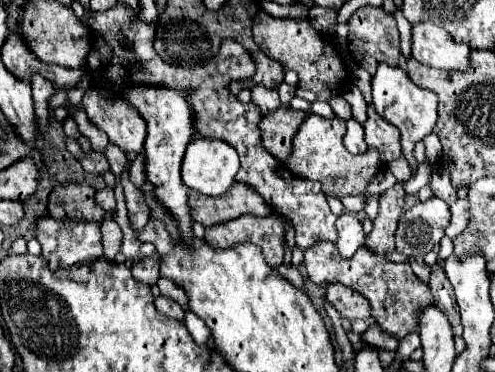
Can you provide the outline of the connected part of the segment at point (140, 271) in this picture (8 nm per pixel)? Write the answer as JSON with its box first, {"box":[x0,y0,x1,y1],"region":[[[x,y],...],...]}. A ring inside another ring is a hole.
{"box":[133,252,161,284],"region":[[[155,252],[153,256],[149,258],[141,258],[133,264],[133,276],[139,280],[139,282],[145,282],[145,284],[155,284],[159,278],[161,278],[161,272],[159,272],[159,264],[161,264],[161,256]]]}

